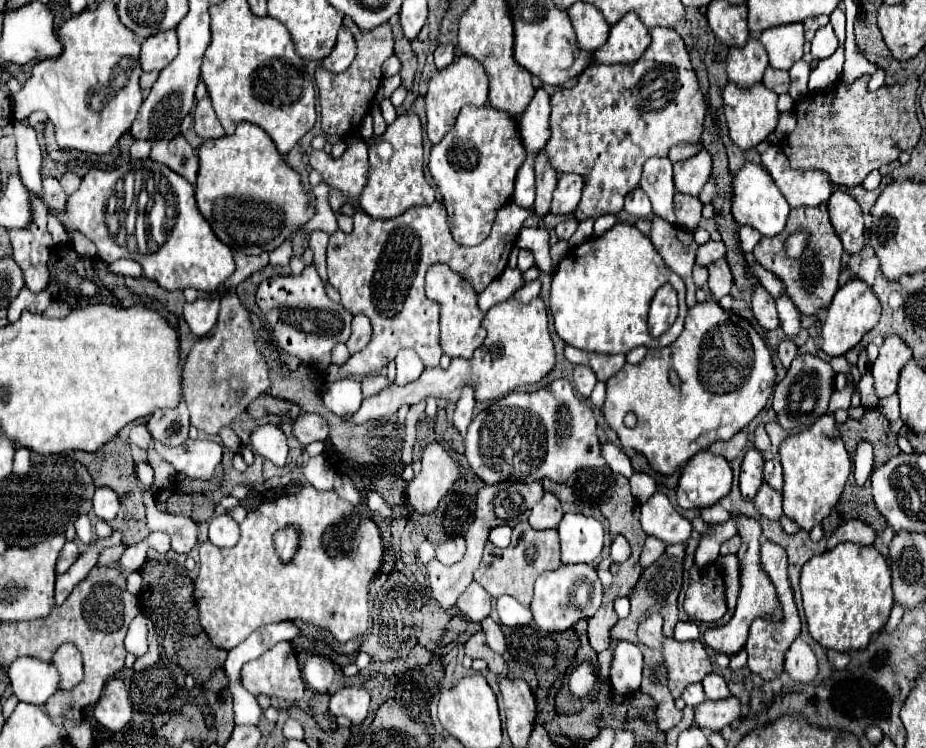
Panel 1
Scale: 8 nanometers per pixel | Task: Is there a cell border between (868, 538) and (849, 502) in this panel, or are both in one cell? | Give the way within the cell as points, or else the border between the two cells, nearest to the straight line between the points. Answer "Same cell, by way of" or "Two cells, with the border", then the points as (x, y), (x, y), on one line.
Two cells, with the border (827, 537), (831, 536), (842, 523), (853, 518), (860, 518), (862, 521), (865, 521), (877, 534)

